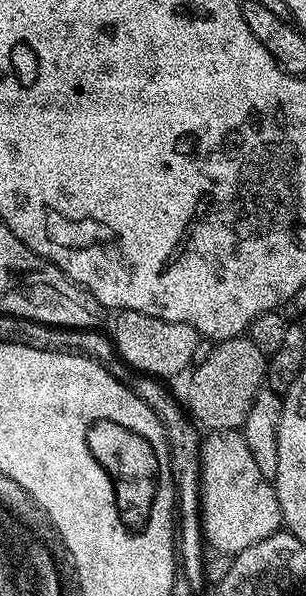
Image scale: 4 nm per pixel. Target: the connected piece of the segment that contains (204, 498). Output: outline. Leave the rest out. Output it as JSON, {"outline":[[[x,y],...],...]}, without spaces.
{"outline":[[[212,430],[199,448],[199,509],[206,545],[214,553],[237,555],[265,536],[280,533],[283,517],[275,487],[257,468],[239,430]]]}

